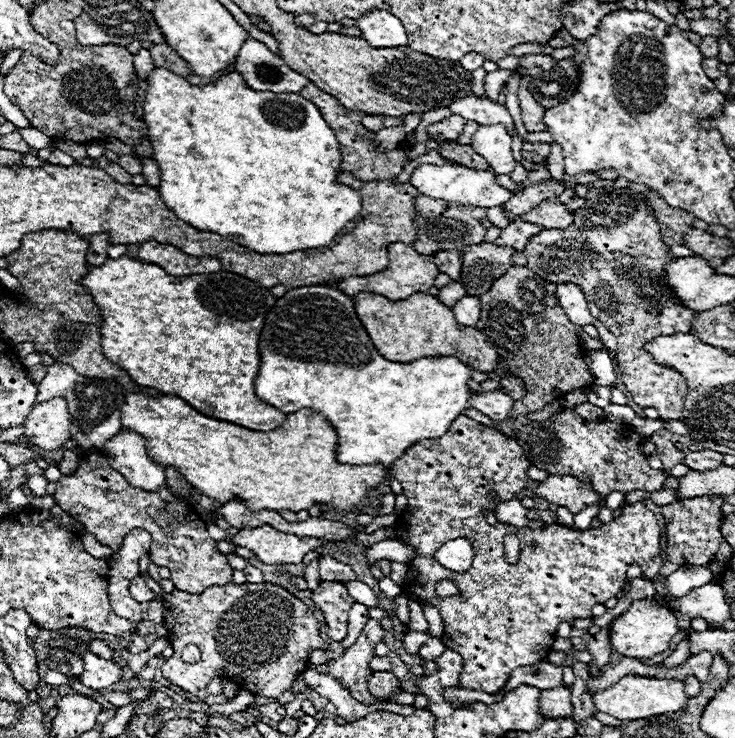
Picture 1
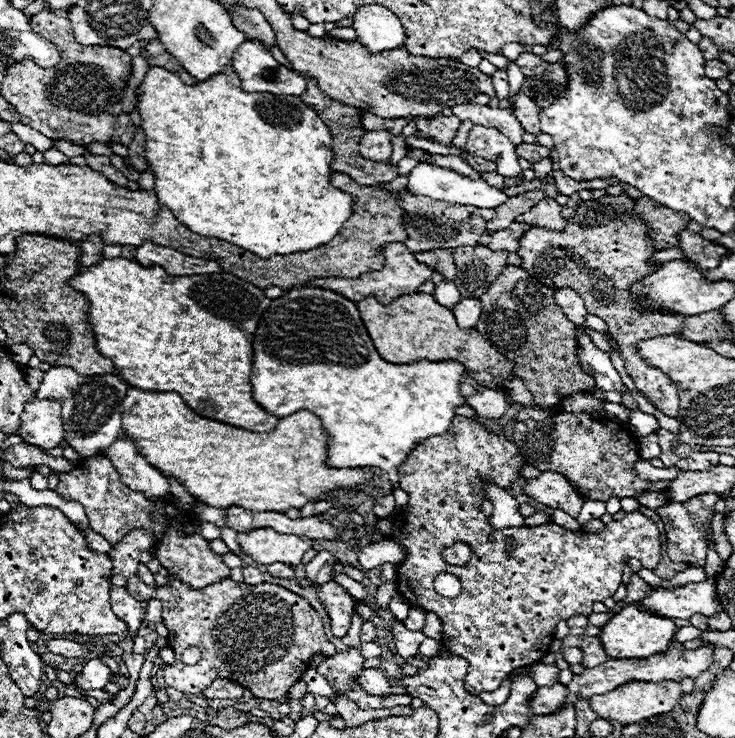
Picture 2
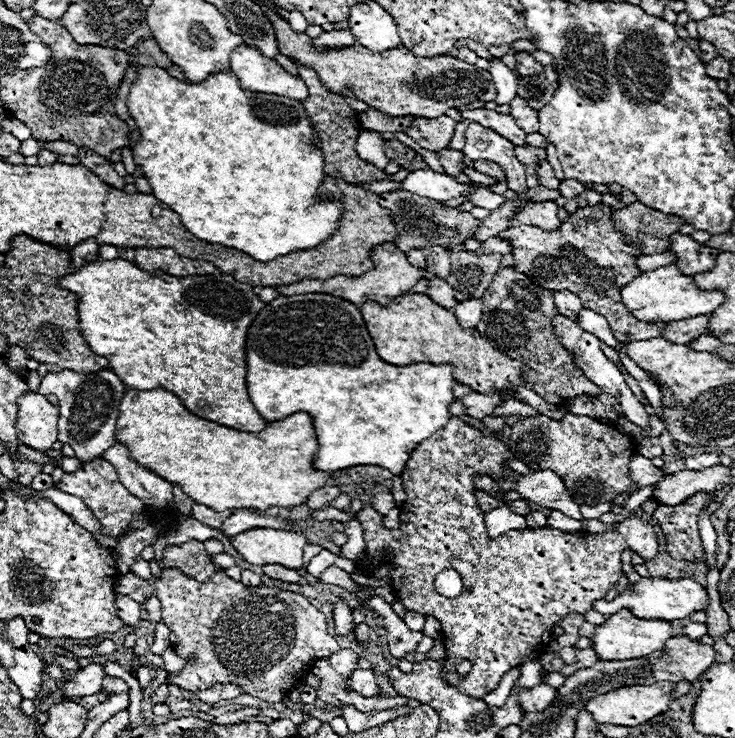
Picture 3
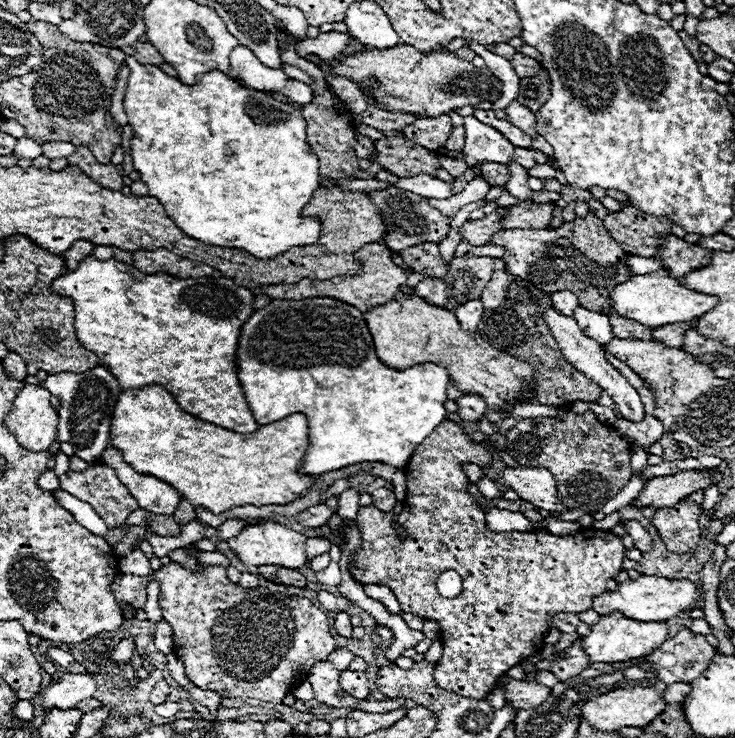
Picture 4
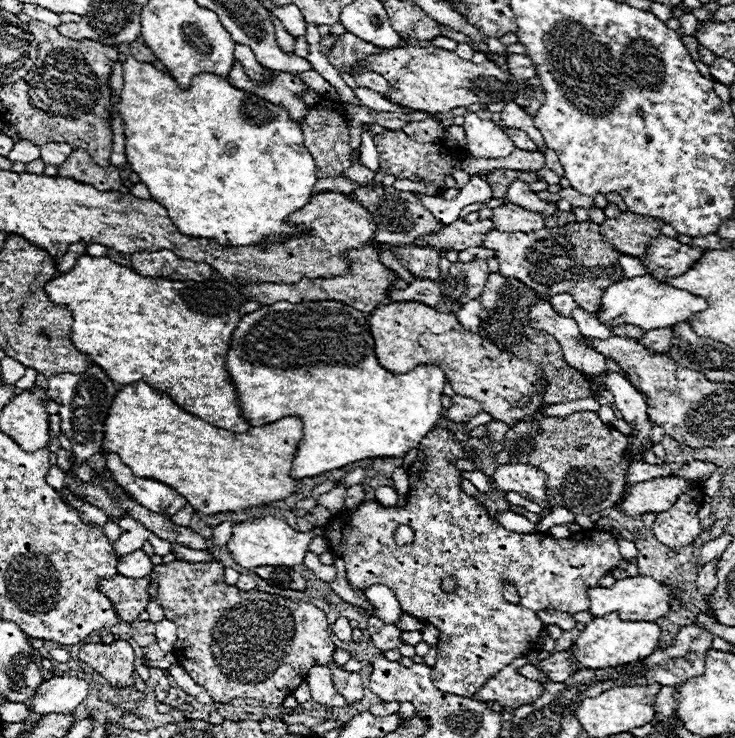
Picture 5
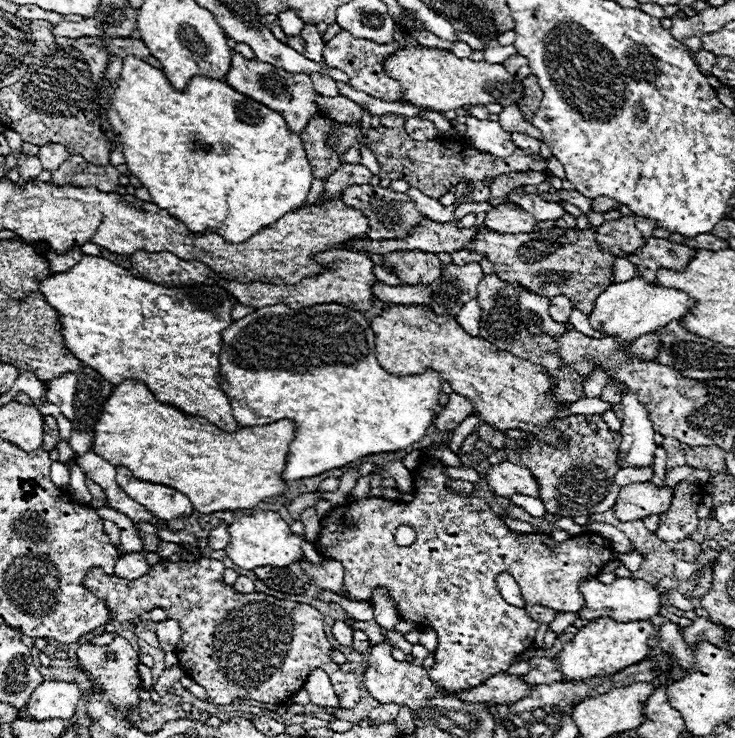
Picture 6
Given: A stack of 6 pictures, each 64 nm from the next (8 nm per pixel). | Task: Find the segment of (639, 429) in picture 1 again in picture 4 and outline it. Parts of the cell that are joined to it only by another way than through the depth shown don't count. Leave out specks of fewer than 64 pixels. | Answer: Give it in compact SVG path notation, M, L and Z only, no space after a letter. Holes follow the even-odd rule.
M546 308L546 310L542 312L542 320L546 322L546 326L548 326L548 330L552 332L552 336L556 338L556 342L560 344L560 350L562 350L566 362L572 364L572 366L576 366L576 370L580 370L584 376L592 378L592 382L600 384L600 386L612 396L612 400L614 400L614 404L616 404L616 410L620 412L622 418L632 420L632 422L635 423L644 420L644 414L646 414L646 412L644 412L644 404L640 402L640 394L636 392L636 388L630 386L628 380L626 380L614 366L610 366L610 364L606 362L606 356L604 356L604 350L600 348L600 344L598 344L596 340L584 336L584 332L578 328L578 324L576 324L576 320L574 320L572 316L562 316L562 314L558 314L554 308Z

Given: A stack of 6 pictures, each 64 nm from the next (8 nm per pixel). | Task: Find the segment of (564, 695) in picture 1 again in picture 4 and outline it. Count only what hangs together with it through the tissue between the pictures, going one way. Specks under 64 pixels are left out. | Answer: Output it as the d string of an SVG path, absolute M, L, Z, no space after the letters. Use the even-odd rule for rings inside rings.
M502 674L498 680L496 680L496 686L498 688L500 684L506 686L506 702L510 702L514 708L532 708L532 706L540 706L540 702L544 702L544 698L548 698L550 694L550 688L538 684L538 682L526 682L526 680L512 680L508 678L508 674Z

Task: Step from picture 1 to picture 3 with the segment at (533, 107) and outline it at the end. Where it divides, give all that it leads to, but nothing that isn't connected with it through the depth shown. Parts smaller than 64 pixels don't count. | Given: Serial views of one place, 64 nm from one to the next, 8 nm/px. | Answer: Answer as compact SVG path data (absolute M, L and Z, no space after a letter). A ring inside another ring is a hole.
M514 98L510 102L510 114L514 118L514 122L526 132L526 134L532 134L532 132L538 132L538 112L532 110L528 106L528 102L524 102L522 98Z

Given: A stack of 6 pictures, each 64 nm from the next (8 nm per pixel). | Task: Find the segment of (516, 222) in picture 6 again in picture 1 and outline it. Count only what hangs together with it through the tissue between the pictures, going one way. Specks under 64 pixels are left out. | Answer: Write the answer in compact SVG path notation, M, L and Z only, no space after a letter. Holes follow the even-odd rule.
M548 198L548 202L542 202L532 212L522 216L530 224L538 224L544 228L558 228L564 230L572 224L572 212L566 212L564 204L558 202L558 198Z

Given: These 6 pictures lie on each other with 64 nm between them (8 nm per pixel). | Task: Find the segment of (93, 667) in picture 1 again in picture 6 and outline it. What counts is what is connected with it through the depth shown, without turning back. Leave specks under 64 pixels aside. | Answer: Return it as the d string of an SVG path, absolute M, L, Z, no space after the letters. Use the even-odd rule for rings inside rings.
M42 682L26 704L26 716L36 722L48 718L70 720L82 692L76 684L68 682Z

